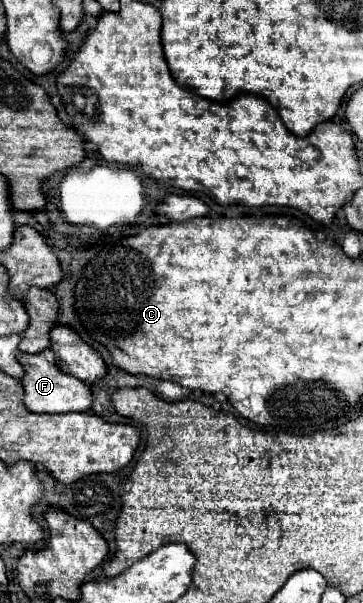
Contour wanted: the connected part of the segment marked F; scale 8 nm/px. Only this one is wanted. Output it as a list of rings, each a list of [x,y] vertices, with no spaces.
[[[50,349],[40,351],[36,355],[18,353],[18,363],[24,367],[24,377],[20,379],[24,387],[24,405],[32,413],[72,413],[72,411],[86,411],[92,405],[92,391],[82,381],[76,381],[76,377],[70,377],[62,373],[54,365],[54,353]]]

